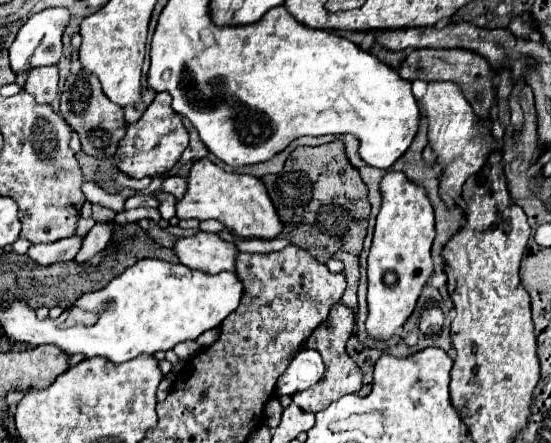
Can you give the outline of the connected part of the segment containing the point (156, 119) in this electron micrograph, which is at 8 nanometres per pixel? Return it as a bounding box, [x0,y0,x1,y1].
[116,92,188,178]

